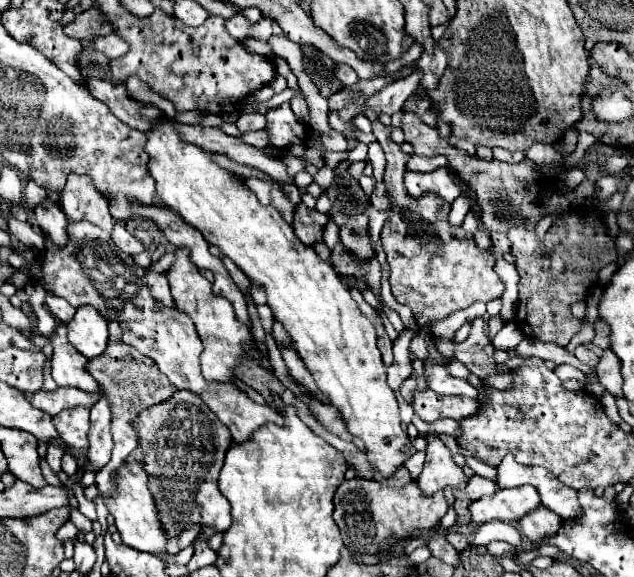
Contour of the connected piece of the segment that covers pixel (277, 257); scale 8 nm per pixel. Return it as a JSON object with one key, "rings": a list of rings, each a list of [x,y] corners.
{"rings":[[[165,120],[147,132],[145,152],[151,156],[149,172],[157,182],[157,196],[163,200],[163,204],[177,212],[187,224],[197,228],[209,244],[217,246],[255,286],[261,286],[267,292],[267,306],[271,308],[273,318],[283,324],[295,352],[311,372],[317,388],[339,410],[349,434],[363,440],[369,464],[383,478],[391,478],[397,468],[401,468],[403,462],[417,450],[413,448],[407,432],[401,428],[397,398],[387,384],[387,366],[383,364],[381,352],[377,348],[375,328],[361,314],[357,302],[349,294],[349,288],[337,278],[331,264],[323,262],[311,246],[305,246],[301,240],[297,240],[293,228],[281,220],[277,210],[271,206],[261,206],[257,196],[253,196],[247,186],[239,184],[233,172],[223,170],[211,160],[207,150],[179,140],[179,134],[171,122]]]}

